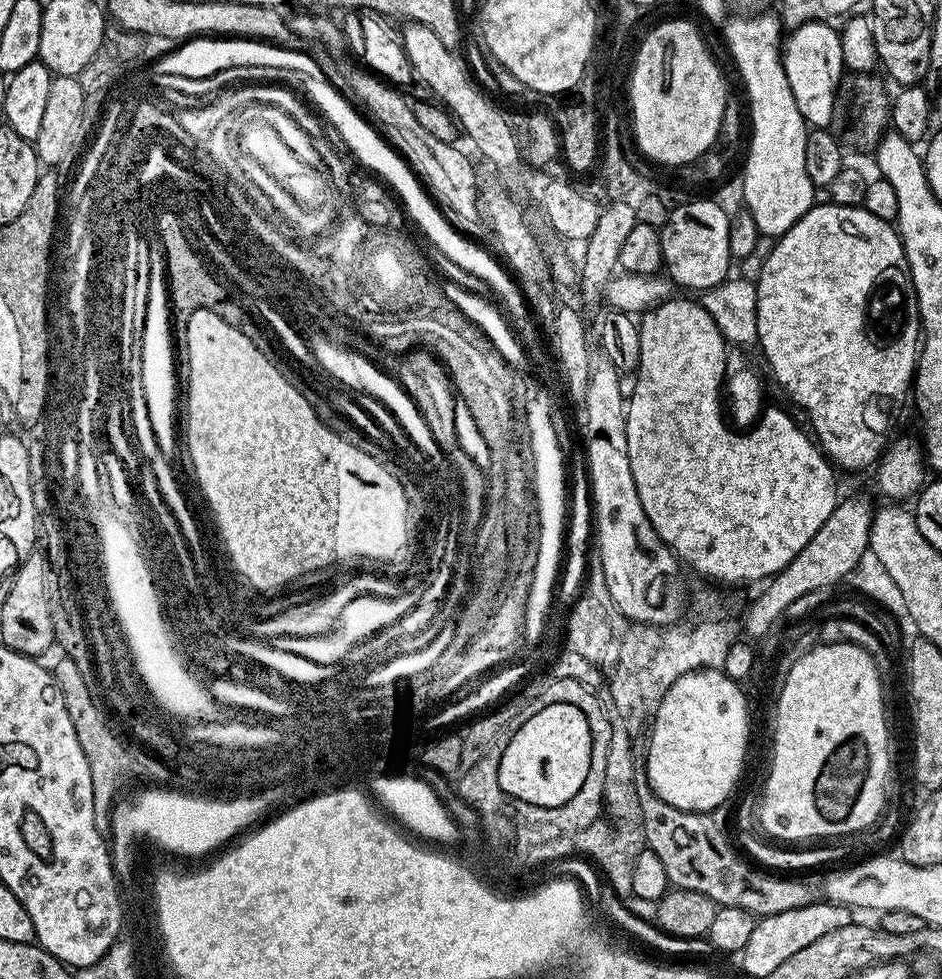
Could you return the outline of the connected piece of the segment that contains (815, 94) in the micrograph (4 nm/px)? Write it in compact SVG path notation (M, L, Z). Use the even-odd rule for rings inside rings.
M819 18L798 26L787 33L782 44L784 69L794 94L794 102L798 102L798 110L804 115L805 121L818 128L831 125L832 115L836 112L836 91L840 88L840 79L846 75L840 45L841 33L823 22Z

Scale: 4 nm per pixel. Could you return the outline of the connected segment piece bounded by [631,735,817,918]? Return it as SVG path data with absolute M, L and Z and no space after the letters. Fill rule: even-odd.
M645 735L633 737L631 757L635 793L642 806L645 845L657 854L673 887L706 894L719 907L745 909L757 918L794 910L817 899L815 890L800 880L772 878L742 863L713 815L679 810L658 798L648 786L648 739Z

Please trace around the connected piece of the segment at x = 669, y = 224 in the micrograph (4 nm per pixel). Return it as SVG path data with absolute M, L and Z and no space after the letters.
M692 200L669 211L661 227L660 241L665 269L677 287L703 292L727 280L732 263L729 222L729 213L714 200Z

